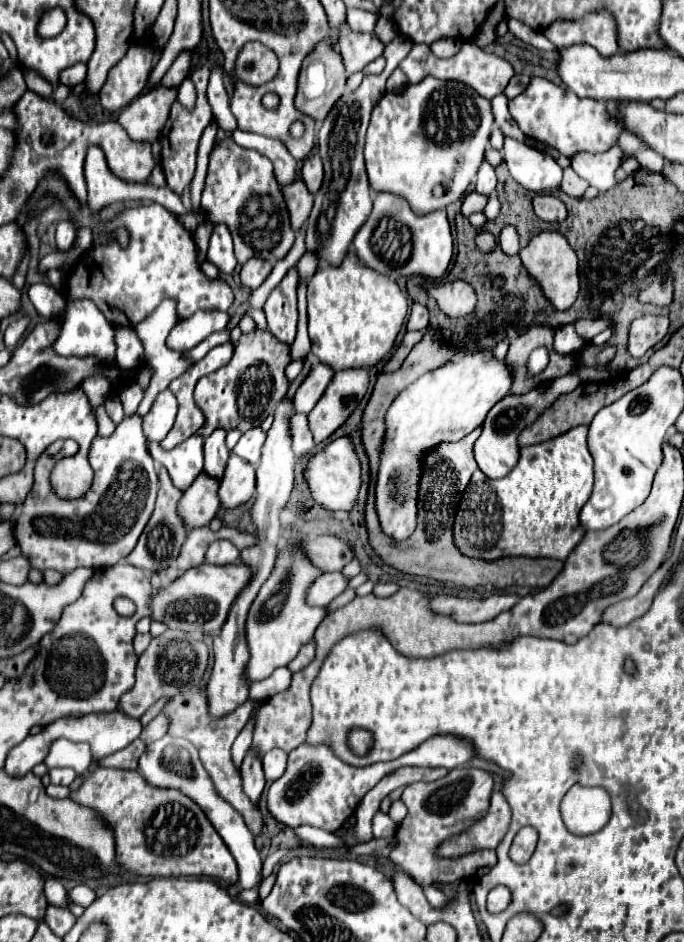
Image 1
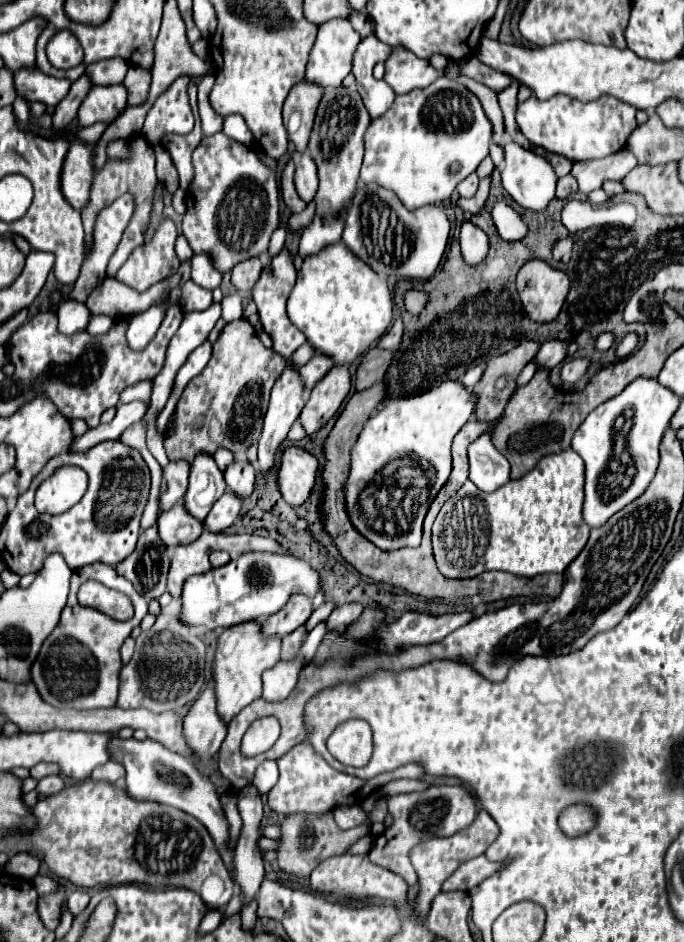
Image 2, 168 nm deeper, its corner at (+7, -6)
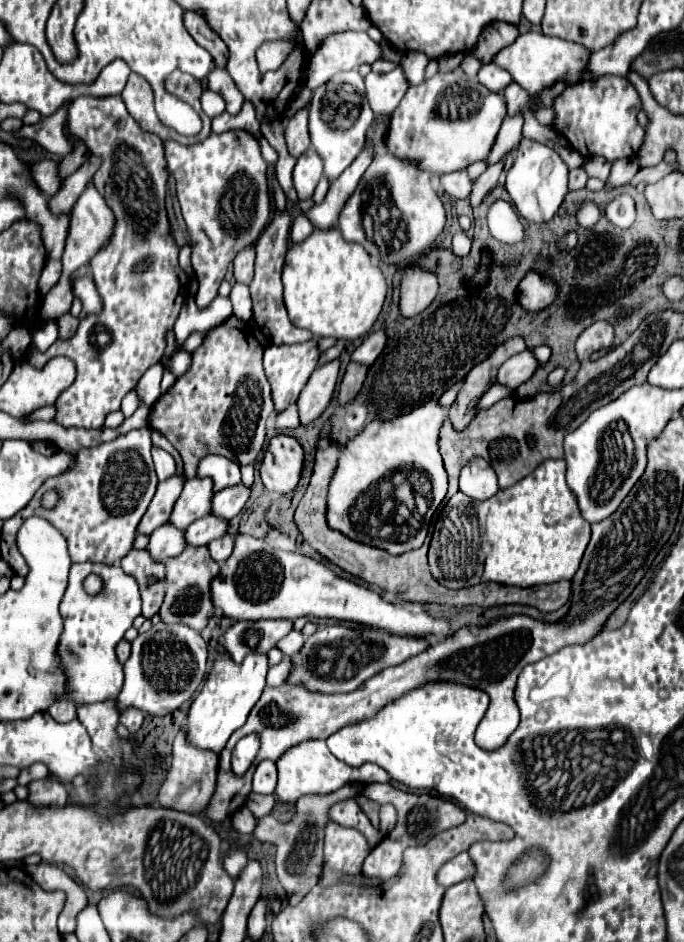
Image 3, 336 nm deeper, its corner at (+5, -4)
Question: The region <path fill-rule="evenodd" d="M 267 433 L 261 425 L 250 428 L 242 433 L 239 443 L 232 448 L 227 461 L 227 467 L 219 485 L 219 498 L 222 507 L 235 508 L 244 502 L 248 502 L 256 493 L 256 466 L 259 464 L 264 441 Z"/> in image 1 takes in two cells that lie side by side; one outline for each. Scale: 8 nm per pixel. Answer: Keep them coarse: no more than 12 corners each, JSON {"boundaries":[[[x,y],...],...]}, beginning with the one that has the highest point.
{"boundaries":[[[261,425],[242,433],[230,453],[256,467],[267,433]],[[230,453],[219,485],[222,507],[256,493],[256,467]]]}

